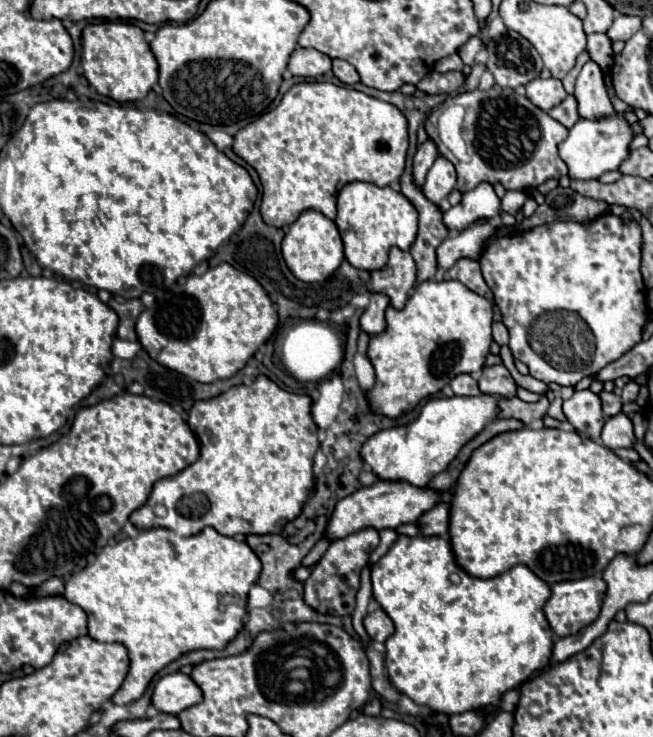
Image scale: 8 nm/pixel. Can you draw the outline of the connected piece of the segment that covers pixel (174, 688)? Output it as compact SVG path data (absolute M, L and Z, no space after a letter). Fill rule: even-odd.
M183 672L163 676L153 692L153 706L167 714L179 714L189 706L199 704L201 700L203 694L199 686L195 686L193 678Z

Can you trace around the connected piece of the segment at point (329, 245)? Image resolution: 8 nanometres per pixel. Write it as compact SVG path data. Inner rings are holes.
M307 210L299 216L295 224L283 238L283 258L289 270L303 282L323 282L327 280L343 262L343 242L333 220L325 218L321 212Z

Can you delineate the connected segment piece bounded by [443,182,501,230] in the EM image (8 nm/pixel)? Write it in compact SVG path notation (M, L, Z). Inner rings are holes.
M481 182L475 190L463 192L463 200L443 214L443 222L449 230L465 230L481 218L495 218L501 202L489 182Z

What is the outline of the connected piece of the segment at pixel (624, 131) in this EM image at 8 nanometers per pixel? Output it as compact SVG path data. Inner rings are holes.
M615 112L609 118L605 118L605 116L595 118L595 120L581 118L579 122L575 122L575 126L569 128L567 138L559 144L559 156L569 166L571 178L591 180L591 178L599 178L603 172L617 170L621 166L621 162L629 158L629 154L631 154L629 144L633 138L635 138L633 128L621 112Z

